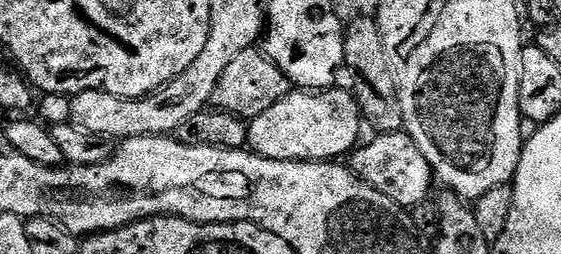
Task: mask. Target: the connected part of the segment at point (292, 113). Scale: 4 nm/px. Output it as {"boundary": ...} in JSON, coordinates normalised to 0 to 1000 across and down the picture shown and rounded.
{"boundary":[[[595,343],[586,358],[519,358],[506,390],[499,390],[499,406],[478,421],[471,453],[444,480],[444,583],[460,614],[487,634],[595,634],[610,626],[610,614],[615,622],[647,551],[643,539],[649,465],[638,413],[638,386],[629,362],[622,346],[602,346]]]}

